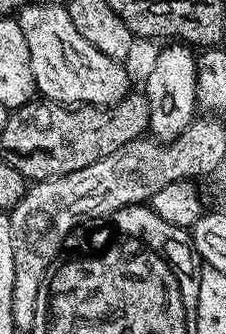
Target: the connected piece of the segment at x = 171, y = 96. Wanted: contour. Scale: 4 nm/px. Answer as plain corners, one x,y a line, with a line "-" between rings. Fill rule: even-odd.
169,43
157,57
157,62
145,77
143,92
149,104
148,132
164,143
173,141
195,120
197,104
197,57
194,50
184,43

